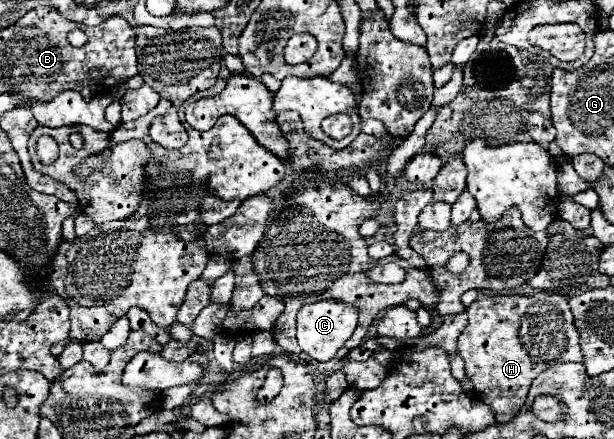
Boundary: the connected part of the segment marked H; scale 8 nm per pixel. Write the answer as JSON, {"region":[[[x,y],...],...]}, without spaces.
{"region":[[[540,291],[530,297],[480,293],[476,301],[466,309],[466,313],[468,325],[458,339],[458,353],[466,363],[466,375],[474,383],[474,391],[482,401],[486,401],[494,409],[498,423],[512,421],[512,417],[524,407],[532,381],[552,363],[582,361],[580,333],[574,327],[574,317],[564,295],[550,291]]]}

